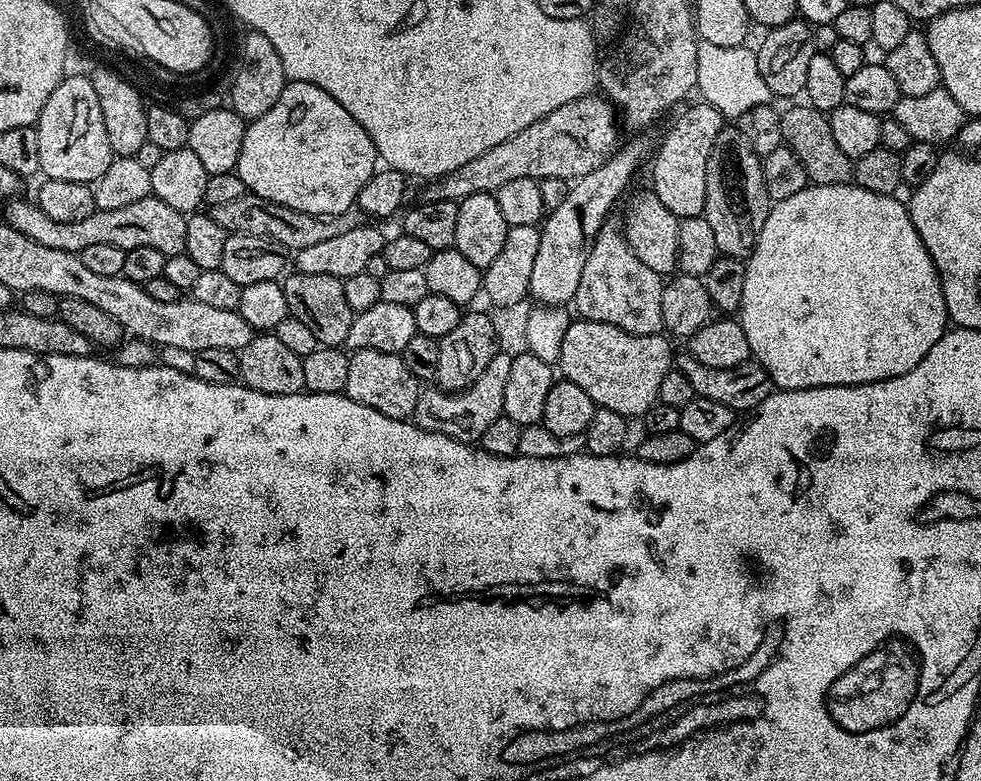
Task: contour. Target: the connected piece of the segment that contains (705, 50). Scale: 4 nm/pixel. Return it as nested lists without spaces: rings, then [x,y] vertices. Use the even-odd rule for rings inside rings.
[[[700,40],[700,78],[698,92],[701,92],[703,103],[714,106],[725,118],[737,118],[746,113],[746,110],[754,110],[755,107],[767,105],[773,99],[770,86],[762,78],[762,70],[758,70],[756,52],[748,49],[748,46],[714,46],[710,42]]]

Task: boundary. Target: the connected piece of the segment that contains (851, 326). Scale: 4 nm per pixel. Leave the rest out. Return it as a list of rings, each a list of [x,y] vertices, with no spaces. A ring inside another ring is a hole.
[[[855,182],[846,184],[812,184],[798,190],[798,194],[785,200],[777,200],[769,207],[766,226],[758,234],[758,242],[752,247],[752,255],[746,260],[746,283],[742,290],[742,302],[738,319],[746,330],[746,342],[750,342],[751,359],[763,366],[770,374],[777,389],[793,392],[803,388],[825,388],[847,384],[869,384],[886,378],[894,378],[914,370],[930,346],[942,338],[949,327],[948,311],[940,285],[940,275],[922,242],[905,204],[892,195],[874,194],[859,188]]]

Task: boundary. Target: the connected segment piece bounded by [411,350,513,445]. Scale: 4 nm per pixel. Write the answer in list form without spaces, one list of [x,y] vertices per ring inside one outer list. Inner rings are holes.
[[[497,351],[496,356],[490,358],[490,366],[486,366],[486,370],[478,374],[475,382],[468,388],[461,388],[458,392],[445,392],[439,386],[425,387],[421,391],[418,406],[411,419],[422,430],[437,432],[463,444],[475,445],[482,438],[482,433],[490,426],[490,422],[504,415],[502,397],[506,391],[512,358],[511,352]]]

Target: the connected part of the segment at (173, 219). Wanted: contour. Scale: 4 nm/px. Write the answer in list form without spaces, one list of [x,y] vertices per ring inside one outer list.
[[[154,195],[142,198],[142,202],[133,202],[131,206],[121,206],[118,210],[98,210],[79,222],[54,222],[54,218],[46,218],[31,199],[20,199],[9,199],[3,205],[3,223],[18,230],[18,234],[26,234],[26,238],[34,238],[34,242],[51,246],[54,250],[79,254],[86,250],[86,246],[118,246],[125,250],[134,246],[150,246],[154,250],[162,250],[162,254],[169,257],[183,252],[186,246],[188,216]]]

